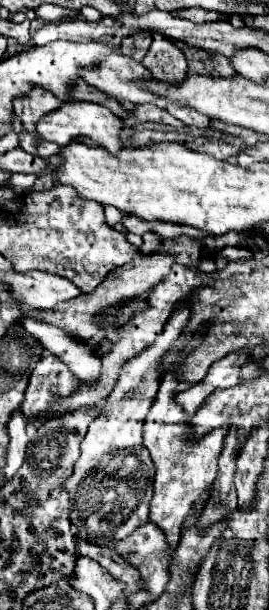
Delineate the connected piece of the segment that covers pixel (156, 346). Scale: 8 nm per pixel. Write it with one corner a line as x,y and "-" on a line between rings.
182,300
173,309
164,332
157,340
141,354
129,358
123,364
113,388
113,392
121,400
111,400
109,394
107,404
89,424
89,430
81,444
81,456
73,466
73,474
67,478
67,482
63,482
63,488
71,498
69,520
71,526
75,526
75,536
81,540
97,546
109,546
117,540
123,540
129,532
149,520
155,466
149,450
143,446
143,418
147,416
147,410
151,408
159,389
159,360
179,338
189,318
189,303

